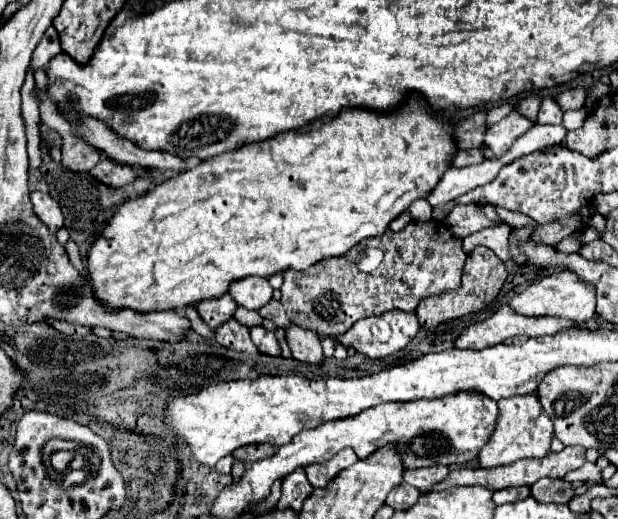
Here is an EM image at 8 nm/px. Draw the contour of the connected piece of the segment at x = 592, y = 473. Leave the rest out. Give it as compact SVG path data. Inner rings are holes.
M584 463L580 469L568 473L564 477L568 483L574 483L574 481L590 481L590 483L602 483L600 479L600 467L594 465L594 463Z

